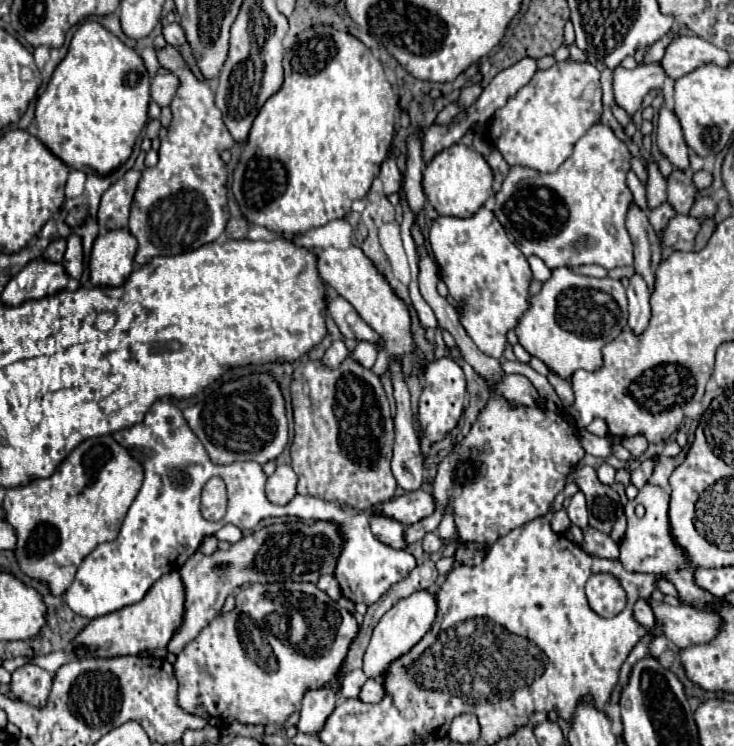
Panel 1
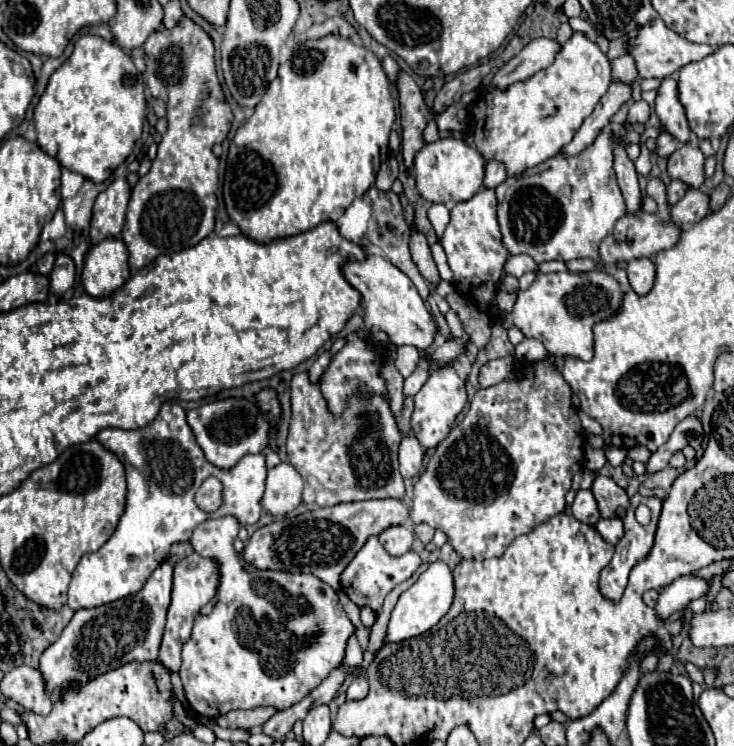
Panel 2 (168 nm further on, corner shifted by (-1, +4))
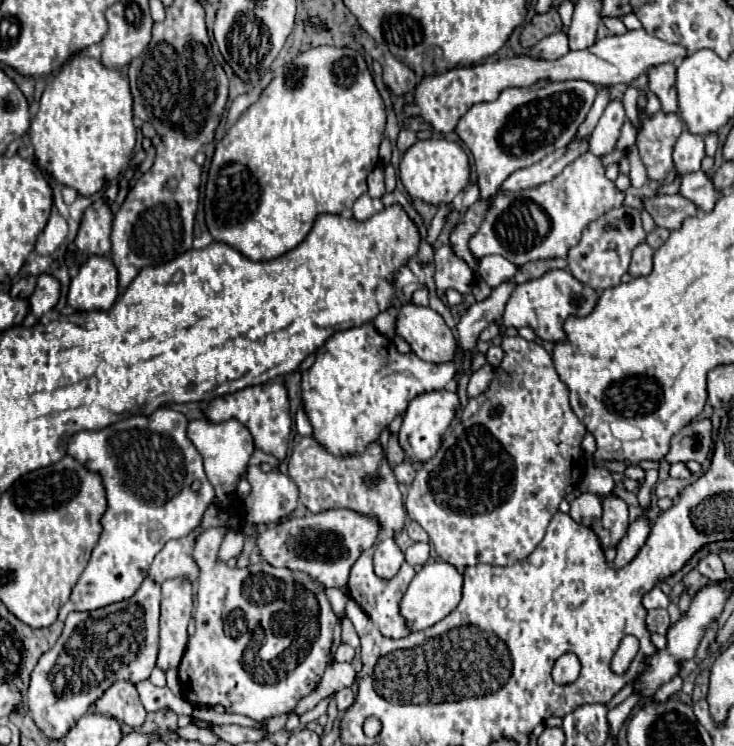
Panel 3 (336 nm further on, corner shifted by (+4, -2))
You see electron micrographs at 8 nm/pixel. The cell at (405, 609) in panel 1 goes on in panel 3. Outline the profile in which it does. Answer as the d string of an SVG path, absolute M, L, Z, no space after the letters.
M434 561L422 565L422 569L416 573L400 603L400 609L404 619L408 621L410 631L420 631L442 621L460 603L460 597L462 597L462 575L458 573L458 569L446 561Z

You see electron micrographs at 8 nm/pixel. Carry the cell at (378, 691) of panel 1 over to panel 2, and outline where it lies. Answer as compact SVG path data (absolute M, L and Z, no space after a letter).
M357 677L349 689L347 689L347 699L363 699L369 693L369 681L367 677Z

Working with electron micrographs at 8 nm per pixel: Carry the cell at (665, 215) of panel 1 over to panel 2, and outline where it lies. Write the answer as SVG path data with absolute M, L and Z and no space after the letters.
M671 181L669 185L667 185L667 203L669 203L669 207L673 207L683 195L685 195L685 191L687 191L689 187L685 185L685 183L679 183L679 181Z

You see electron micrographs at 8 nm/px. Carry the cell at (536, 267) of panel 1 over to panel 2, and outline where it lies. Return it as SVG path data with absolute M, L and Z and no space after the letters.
M513 255L509 261L507 261L507 267L505 267L507 275L515 275L515 277L521 277L525 273L537 273L539 271L539 265L533 261L533 257L529 255Z

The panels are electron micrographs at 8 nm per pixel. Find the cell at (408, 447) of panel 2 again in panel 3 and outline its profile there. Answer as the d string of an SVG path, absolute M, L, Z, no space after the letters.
M404 461L404 463L400 463L400 465L394 469L396 481L398 481L398 483L404 483L404 485L410 485L410 483L414 481L414 475L416 475L416 471L414 471L414 467L412 467L410 461Z

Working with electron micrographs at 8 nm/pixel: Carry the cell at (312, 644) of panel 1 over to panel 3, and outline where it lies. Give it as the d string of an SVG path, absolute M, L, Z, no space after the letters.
M216 527L216 529L206 529L198 541L196 541L196 547L194 547L194 559L200 567L200 579L198 579L198 599L196 599L196 607L194 607L194 621L196 621L196 633L188 639L188 647L186 647L186 653L182 657L182 663L180 663L180 685L182 685L182 693L186 695L188 701L192 701L192 705L198 705L198 707L208 707L208 705L222 705L226 709L226 713L238 713L238 715L246 715L246 717L252 717L252 719L268 719L268 717L276 717L276 715L284 715L284 713L290 713L298 701L306 695L310 695L316 685L320 683L322 675L324 675L324 669L332 663L332 657L334 657L334 651L336 647L342 643L340 639L340 619L334 615L328 599L326 599L326 593L324 593L324 585L318 585L318 581L314 581L308 573L294 573L290 569L278 569L278 567L272 567L270 563L262 561L260 565L248 565L244 569L240 567L228 567L226 563L218 563L218 545L222 543L226 531Z

